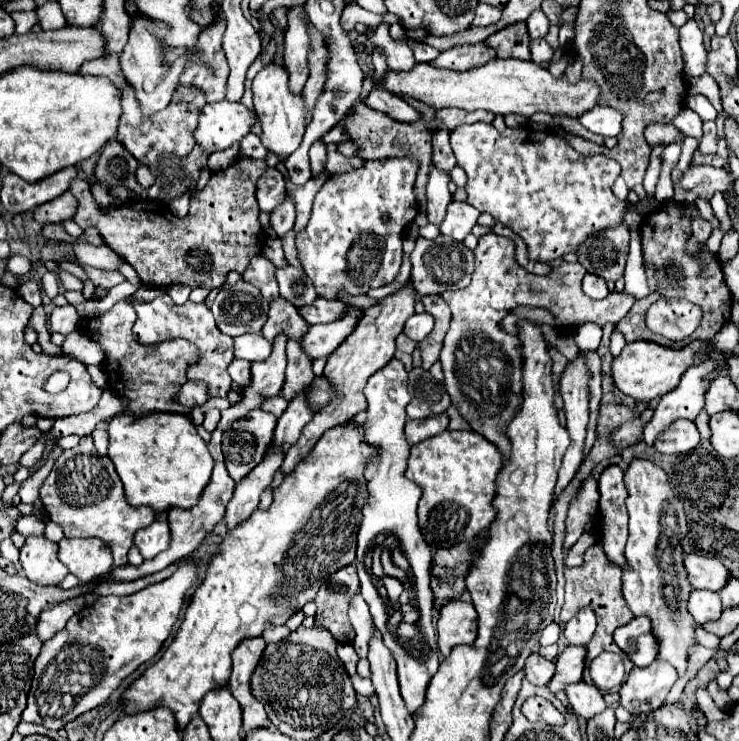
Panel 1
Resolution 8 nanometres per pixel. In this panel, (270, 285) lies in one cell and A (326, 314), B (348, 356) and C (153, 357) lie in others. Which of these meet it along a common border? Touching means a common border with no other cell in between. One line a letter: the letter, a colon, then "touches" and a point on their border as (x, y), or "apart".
A: apart
B: apart
C: apart

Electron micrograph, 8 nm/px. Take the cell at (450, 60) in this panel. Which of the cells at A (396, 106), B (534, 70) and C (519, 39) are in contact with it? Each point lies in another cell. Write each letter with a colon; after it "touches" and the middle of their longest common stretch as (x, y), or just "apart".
A: apart
B: touches (461, 70)
C: touches (491, 47)

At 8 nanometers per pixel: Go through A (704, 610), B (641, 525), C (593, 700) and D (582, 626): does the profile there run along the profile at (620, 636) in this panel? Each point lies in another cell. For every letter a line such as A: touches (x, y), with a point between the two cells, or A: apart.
A: apart
B: touches (652, 631)
C: apart
D: apart

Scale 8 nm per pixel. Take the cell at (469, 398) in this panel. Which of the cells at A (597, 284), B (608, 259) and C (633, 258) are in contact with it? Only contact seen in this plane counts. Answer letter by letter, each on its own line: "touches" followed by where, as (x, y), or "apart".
A: touches (587, 295)
B: touches (583, 266)
C: touches (629, 293)

